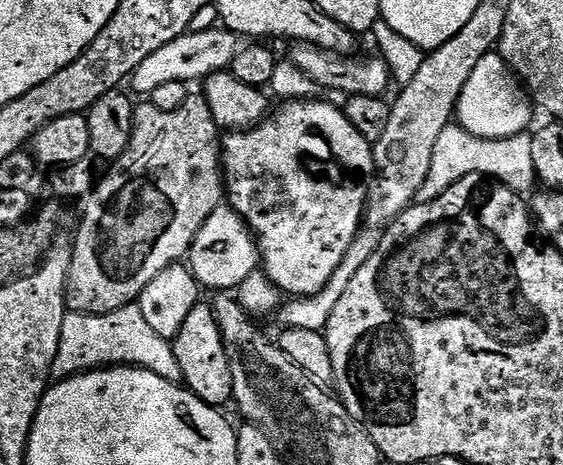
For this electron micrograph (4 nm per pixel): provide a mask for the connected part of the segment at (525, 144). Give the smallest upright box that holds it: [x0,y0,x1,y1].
[415,123,538,204]

